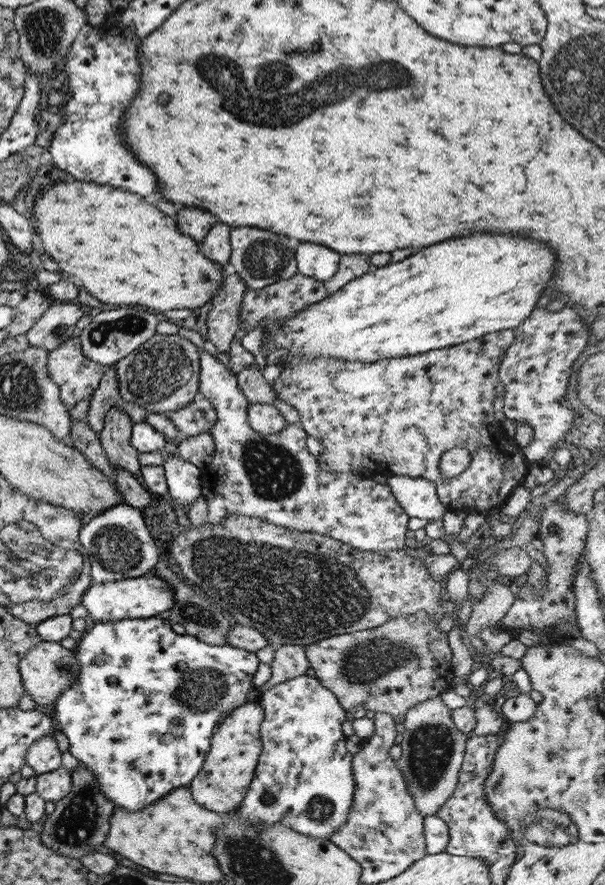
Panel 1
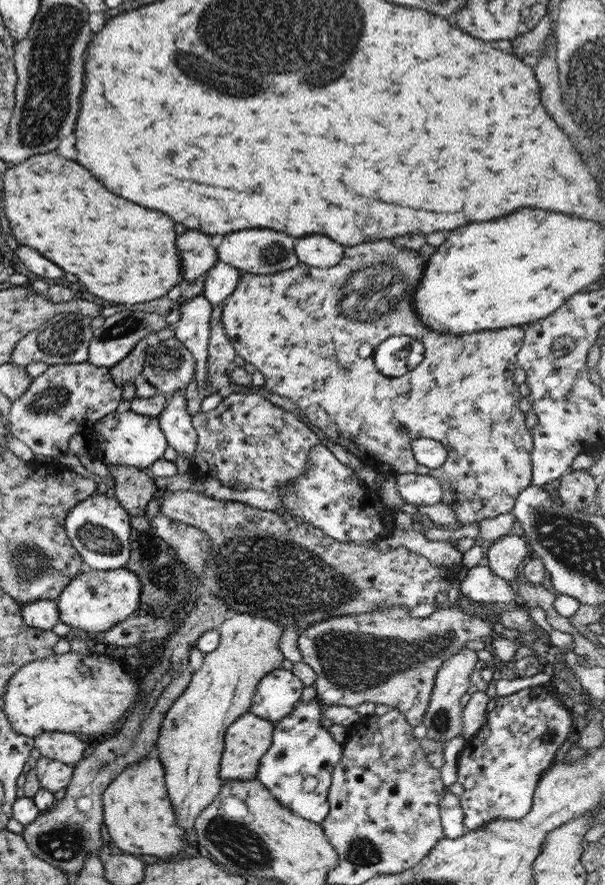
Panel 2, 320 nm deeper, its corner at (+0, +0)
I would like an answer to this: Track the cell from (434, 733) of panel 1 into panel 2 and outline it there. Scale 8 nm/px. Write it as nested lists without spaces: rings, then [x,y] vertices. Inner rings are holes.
[[[463,647],[457,654],[443,661],[443,664],[437,669],[428,707],[424,712],[421,722],[425,725],[425,728],[427,728],[427,739],[442,742],[445,746],[448,740],[461,734],[463,724],[462,708],[459,703],[459,698],[463,696],[465,690],[470,686],[469,674],[473,672],[477,660],[475,650],[465,649]]]

